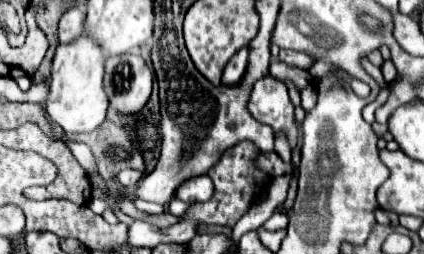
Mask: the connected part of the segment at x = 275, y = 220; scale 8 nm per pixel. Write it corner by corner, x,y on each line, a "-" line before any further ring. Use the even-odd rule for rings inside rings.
296,178
292,180
292,184
290,184
290,188
288,188
288,198
284,200
284,204
280,204
280,206
274,210
274,214
270,216
270,220
264,222
264,228
270,228
270,230
286,228
286,226
288,226
288,214
284,214
284,212
292,208
294,198
296,198

